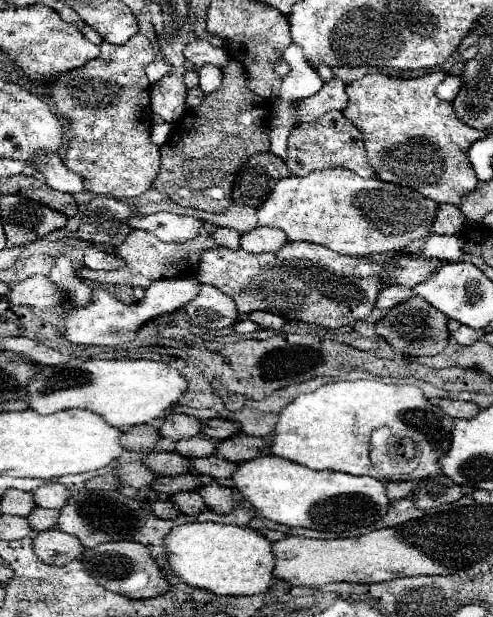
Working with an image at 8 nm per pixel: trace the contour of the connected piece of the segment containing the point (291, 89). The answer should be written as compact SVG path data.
M291 44L283 52L283 58L289 64L289 76L283 78L283 84L279 90L281 100L303 100L321 90L323 80L317 74L317 70L313 70L305 62L305 56L299 46Z

